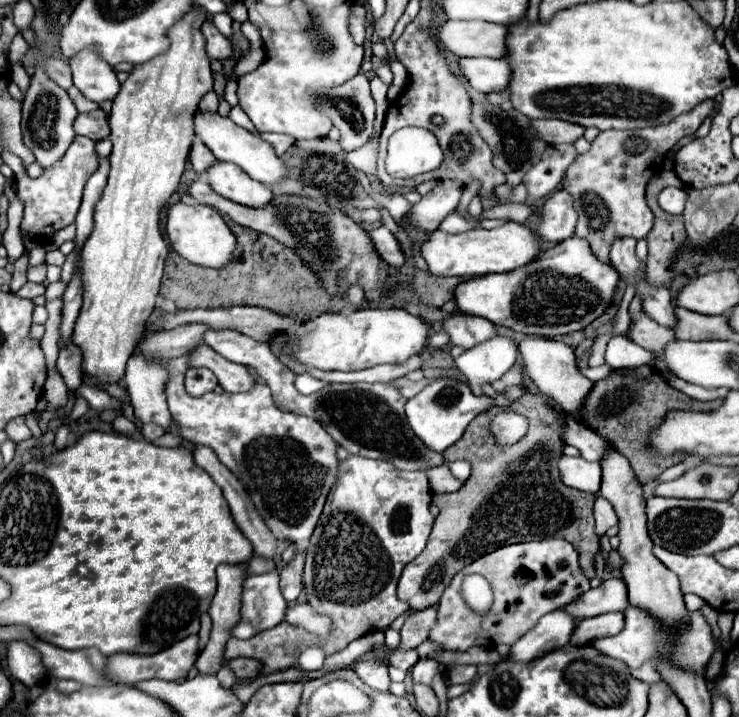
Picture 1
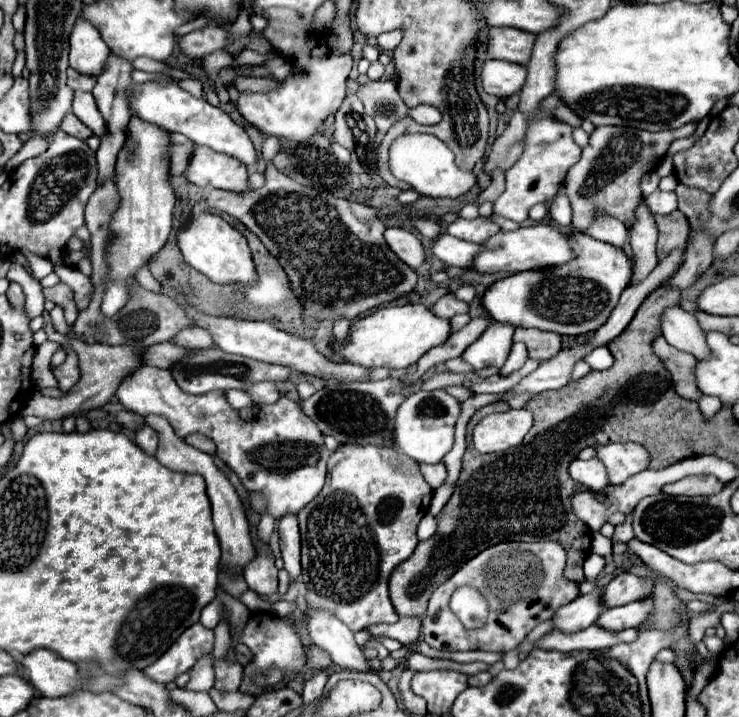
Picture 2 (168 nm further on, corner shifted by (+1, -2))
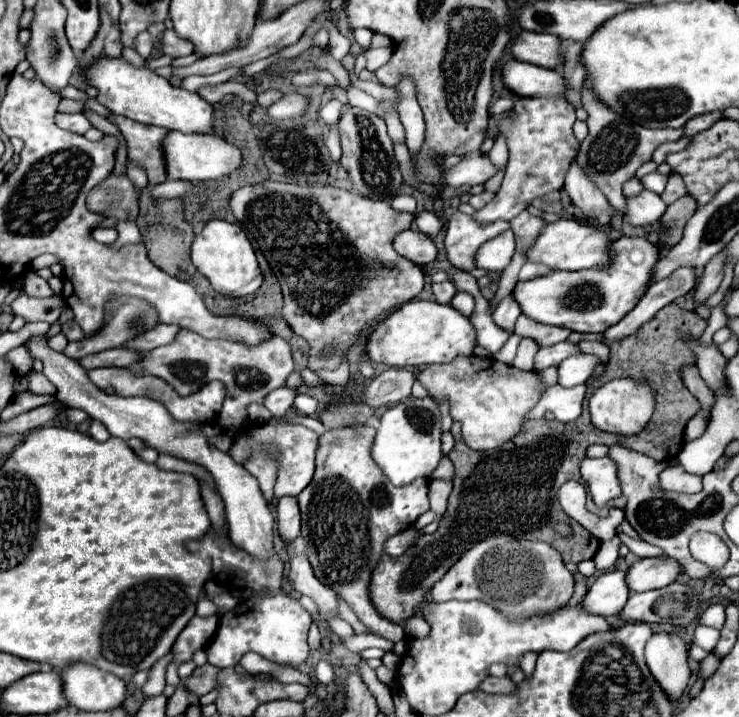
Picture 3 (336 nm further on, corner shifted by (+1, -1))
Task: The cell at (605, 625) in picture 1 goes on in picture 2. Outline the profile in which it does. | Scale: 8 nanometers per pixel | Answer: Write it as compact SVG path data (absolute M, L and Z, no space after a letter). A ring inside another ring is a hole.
M645 598L645 600L629 602L625 606L607 608L597 620L597 624L613 632L625 630L625 628L639 628L651 614L653 614L653 600Z

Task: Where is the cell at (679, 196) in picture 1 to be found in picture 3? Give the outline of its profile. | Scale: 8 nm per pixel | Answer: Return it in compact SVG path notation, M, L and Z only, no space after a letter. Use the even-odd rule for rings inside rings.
M647 189L641 195L637 195L635 199L627 199L627 219L635 227L659 221L659 217L663 215L665 209L667 209L667 205L663 203L661 195L647 191Z

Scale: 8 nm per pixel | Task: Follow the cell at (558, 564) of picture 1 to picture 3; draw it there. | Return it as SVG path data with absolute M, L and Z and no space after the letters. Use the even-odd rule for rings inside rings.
M497 535L467 551L431 589L433 603L449 601L453 595L491 603L507 619L521 623L531 615L547 615L567 605L573 595L573 575L567 571L559 551L549 543Z

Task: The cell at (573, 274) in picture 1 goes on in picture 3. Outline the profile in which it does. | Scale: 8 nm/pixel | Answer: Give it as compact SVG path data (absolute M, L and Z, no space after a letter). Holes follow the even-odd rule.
M619 237L617 241L611 243L611 261L605 267L593 267L593 269L583 269L583 271L551 271L543 277L535 277L529 281L519 281L513 289L513 299L519 303L521 313L545 323L545 325L557 325L557 327L567 327L569 331L577 333L603 333L611 325L615 325L627 311L631 311L643 295L643 289L651 281L651 267L655 265L659 257L657 245L649 243L643 237Z

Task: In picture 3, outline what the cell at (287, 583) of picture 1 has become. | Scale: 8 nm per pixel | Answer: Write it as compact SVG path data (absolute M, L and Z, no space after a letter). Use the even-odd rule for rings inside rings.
M283 497L277 503L277 531L285 539L285 543L291 543L299 537L299 507L295 497Z

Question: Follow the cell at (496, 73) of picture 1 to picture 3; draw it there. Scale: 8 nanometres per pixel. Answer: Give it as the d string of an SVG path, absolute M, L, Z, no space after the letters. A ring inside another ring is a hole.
M515 59L507 61L501 67L501 81L519 97L551 97L563 95L565 91L565 81L561 73Z

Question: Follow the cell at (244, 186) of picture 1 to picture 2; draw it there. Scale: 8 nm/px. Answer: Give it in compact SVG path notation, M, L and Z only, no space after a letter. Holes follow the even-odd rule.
M195 146L195 150L191 152L185 178L199 188L213 186L233 192L249 190L247 168L245 164L241 164L241 160L203 146Z

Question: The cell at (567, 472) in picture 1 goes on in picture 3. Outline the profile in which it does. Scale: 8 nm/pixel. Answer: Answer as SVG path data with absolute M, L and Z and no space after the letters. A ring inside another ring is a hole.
M609 457L601 459L583 459L581 477L589 485L593 501L597 507L605 507L607 501L621 495L617 467Z

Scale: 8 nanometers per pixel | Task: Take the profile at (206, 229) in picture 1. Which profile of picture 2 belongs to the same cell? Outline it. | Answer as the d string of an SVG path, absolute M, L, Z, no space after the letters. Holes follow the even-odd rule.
M193 214L189 224L177 234L179 248L195 270L205 274L215 284L255 284L257 272L251 258L251 250L247 244L247 238L235 230L231 224L227 224L221 216L215 214Z

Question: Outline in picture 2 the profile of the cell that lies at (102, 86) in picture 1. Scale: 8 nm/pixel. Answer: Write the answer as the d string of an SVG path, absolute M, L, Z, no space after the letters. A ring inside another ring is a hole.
M79 16L71 32L69 44L71 44L71 52L69 52L71 68L83 74L99 76L109 52L109 46L99 36L99 30L89 20Z

